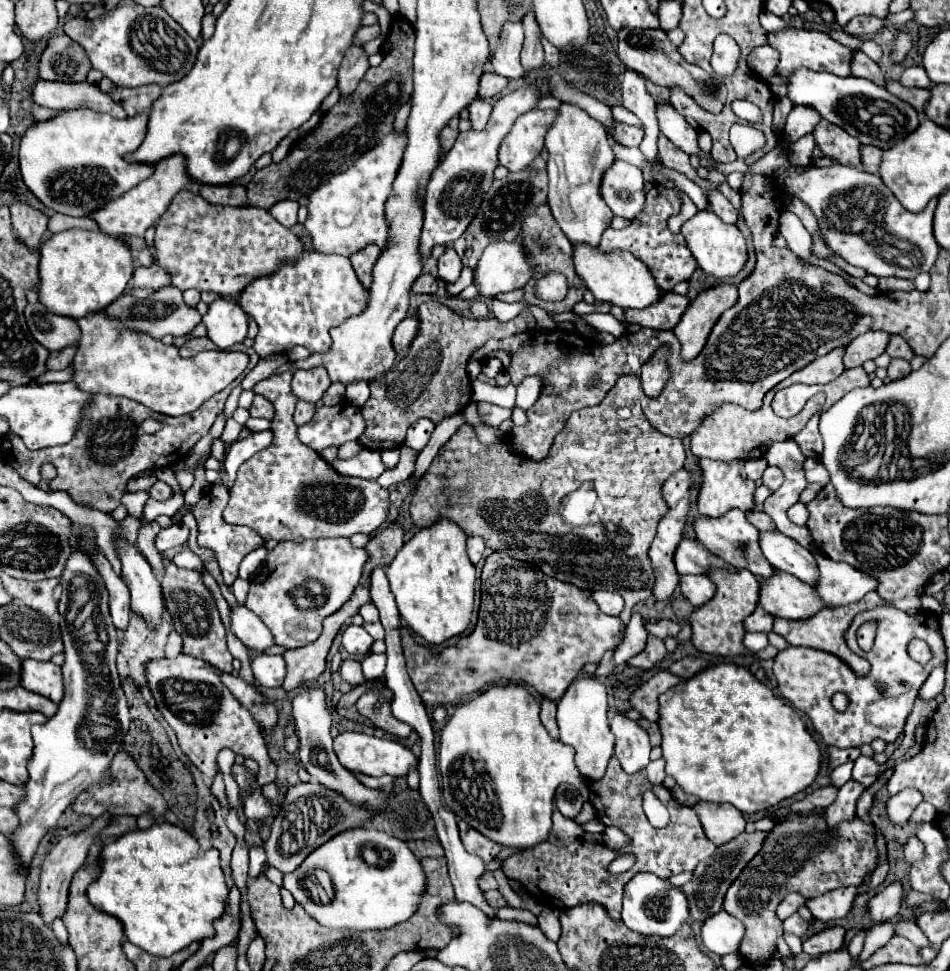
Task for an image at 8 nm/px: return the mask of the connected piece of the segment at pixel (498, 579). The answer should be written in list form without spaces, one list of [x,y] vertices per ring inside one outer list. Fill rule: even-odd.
[[[491,553],[485,559],[481,573],[481,591],[485,593],[481,597],[477,627],[469,637],[463,637],[455,647],[445,649],[441,655],[433,655],[427,647],[413,643],[409,631],[401,629],[407,673],[417,693],[423,697],[423,703],[429,707],[467,699],[469,695],[481,691],[483,687],[495,683],[497,679],[507,679],[507,681],[521,679],[527,685],[533,685],[537,693],[547,695],[555,701],[565,693],[567,685],[579,675],[585,663],[599,663],[605,651],[615,649],[621,643],[621,633],[619,633],[621,619],[601,613],[595,601],[589,599],[589,591],[575,589],[575,585],[567,585],[553,577],[547,577],[543,571],[537,571],[535,567],[523,561],[515,561],[505,553]],[[489,591],[517,591],[517,597],[505,599],[503,595]]]

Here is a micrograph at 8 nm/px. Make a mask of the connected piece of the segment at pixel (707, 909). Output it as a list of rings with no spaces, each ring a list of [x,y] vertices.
[[[765,831],[741,833],[735,839],[731,839],[729,843],[719,845],[717,851],[711,857],[707,857],[703,863],[697,865],[697,869],[693,871],[691,881],[685,883],[685,885],[681,885],[681,891],[685,893],[685,897],[689,901],[689,915],[691,915],[693,923],[703,923],[707,917],[711,917],[711,915],[715,915],[715,913],[721,911],[723,897],[725,897],[727,889],[737,879],[737,875],[741,873],[741,869],[757,855],[757,851],[761,849],[763,837],[767,837]]]

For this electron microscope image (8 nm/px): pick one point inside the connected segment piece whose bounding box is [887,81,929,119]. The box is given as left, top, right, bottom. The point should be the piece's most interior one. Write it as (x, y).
(917, 98)

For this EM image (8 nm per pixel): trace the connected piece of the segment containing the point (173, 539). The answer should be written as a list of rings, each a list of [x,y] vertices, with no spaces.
[[[174,523],[173,527],[161,529],[155,545],[159,547],[159,551],[165,551],[165,549],[171,549],[175,545],[187,543],[187,539],[189,539],[189,527],[185,527],[183,523]]]

